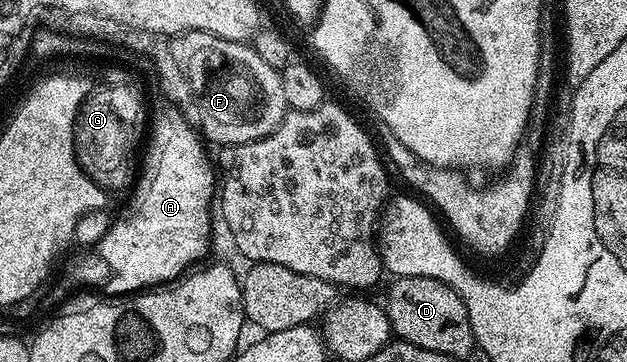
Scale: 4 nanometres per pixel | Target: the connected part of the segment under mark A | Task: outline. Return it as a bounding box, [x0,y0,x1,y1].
[98,99,218,295]

